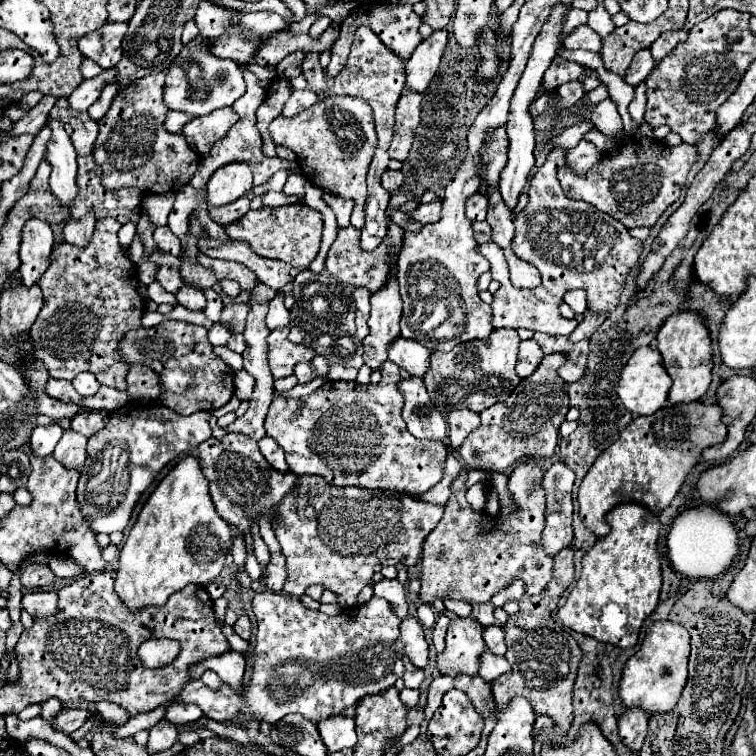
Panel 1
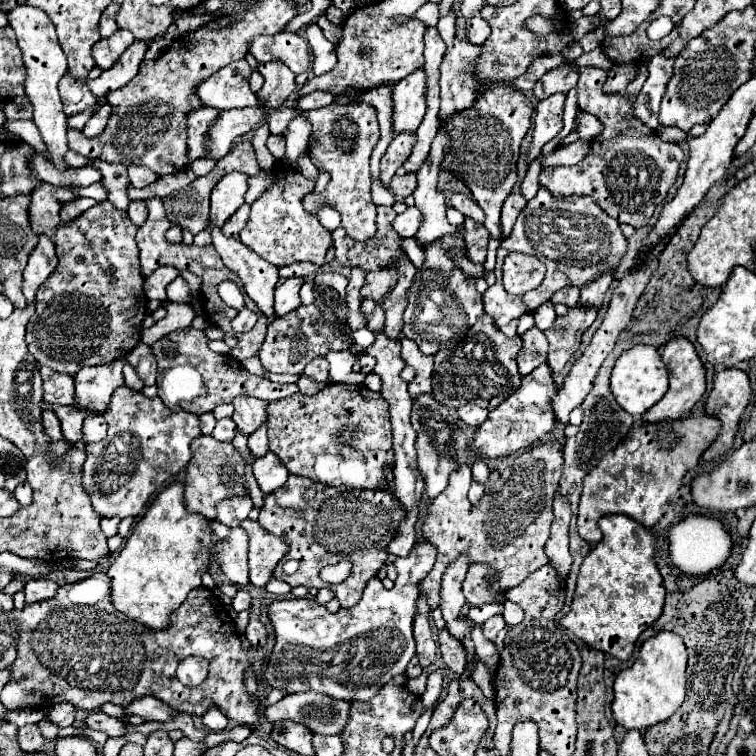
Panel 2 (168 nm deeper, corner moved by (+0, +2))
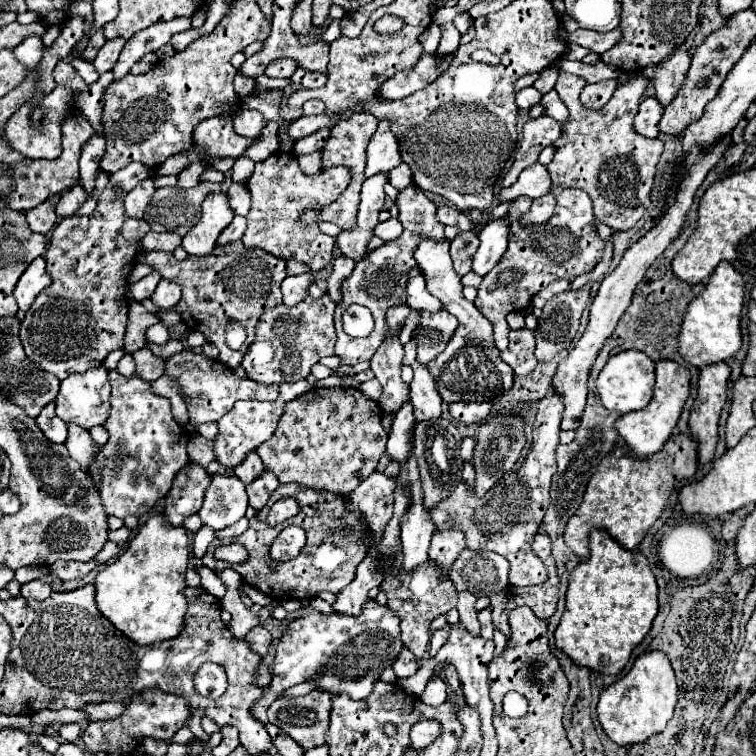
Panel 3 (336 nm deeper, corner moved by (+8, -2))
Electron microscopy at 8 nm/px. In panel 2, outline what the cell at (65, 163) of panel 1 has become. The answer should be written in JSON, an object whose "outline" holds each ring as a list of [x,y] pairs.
{"outline":[[[17,5],[13,11],[7,13],[9,25],[13,27],[19,47],[23,51],[23,63],[27,67],[27,79],[25,79],[25,95],[29,97],[29,101],[33,103],[33,123],[39,127],[43,143],[47,145],[49,151],[49,161],[59,169],[59,171],[67,171],[67,163],[65,163],[65,155],[69,151],[69,143],[67,143],[67,125],[65,125],[65,113],[63,113],[63,103],[57,91],[59,79],[67,73],[67,59],[65,53],[57,41],[57,31],[53,21],[49,19],[47,13],[43,13],[43,9],[33,7],[33,5]]]}

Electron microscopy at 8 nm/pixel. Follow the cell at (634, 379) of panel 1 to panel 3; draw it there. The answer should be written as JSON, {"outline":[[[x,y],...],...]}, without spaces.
{"outline":[[[635,349],[613,355],[597,377],[597,393],[601,397],[601,403],[611,411],[619,411],[621,415],[643,409],[651,401],[653,387],[655,387],[655,361],[651,361],[645,353]]]}

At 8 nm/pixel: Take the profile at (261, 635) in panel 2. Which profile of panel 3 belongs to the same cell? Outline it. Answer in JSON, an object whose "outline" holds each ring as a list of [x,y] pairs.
{"outline":[[[259,625],[259,627],[251,629],[245,639],[249,641],[249,645],[251,645],[251,649],[253,649],[255,653],[259,653],[261,657],[267,655],[267,649],[269,649],[269,645],[271,645],[271,633],[269,633],[265,627]]]}

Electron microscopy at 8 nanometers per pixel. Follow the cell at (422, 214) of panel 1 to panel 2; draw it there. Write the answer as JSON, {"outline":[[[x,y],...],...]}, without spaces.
{"outline":[[[413,205],[413,207],[407,207],[401,215],[395,217],[393,227],[401,237],[415,237],[421,223],[423,223],[423,213]]]}

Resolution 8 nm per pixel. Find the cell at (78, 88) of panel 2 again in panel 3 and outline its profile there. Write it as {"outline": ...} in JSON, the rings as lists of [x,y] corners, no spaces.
{"outline":[[[59,61],[57,63],[57,67],[53,71],[53,77],[55,77],[57,85],[63,85],[63,87],[71,89],[73,93],[79,93],[79,91],[83,91],[87,87],[85,81],[77,75],[75,67],[71,63],[67,63],[67,61]]]}

